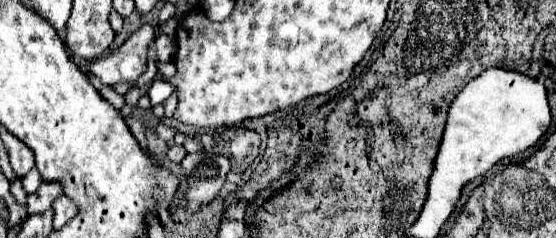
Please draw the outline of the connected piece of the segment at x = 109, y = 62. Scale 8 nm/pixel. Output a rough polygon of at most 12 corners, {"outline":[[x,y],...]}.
{"outline":[[175,18],[143,24],[121,48],[91,64],[105,86],[135,84],[145,72],[151,40],[175,34]]}

